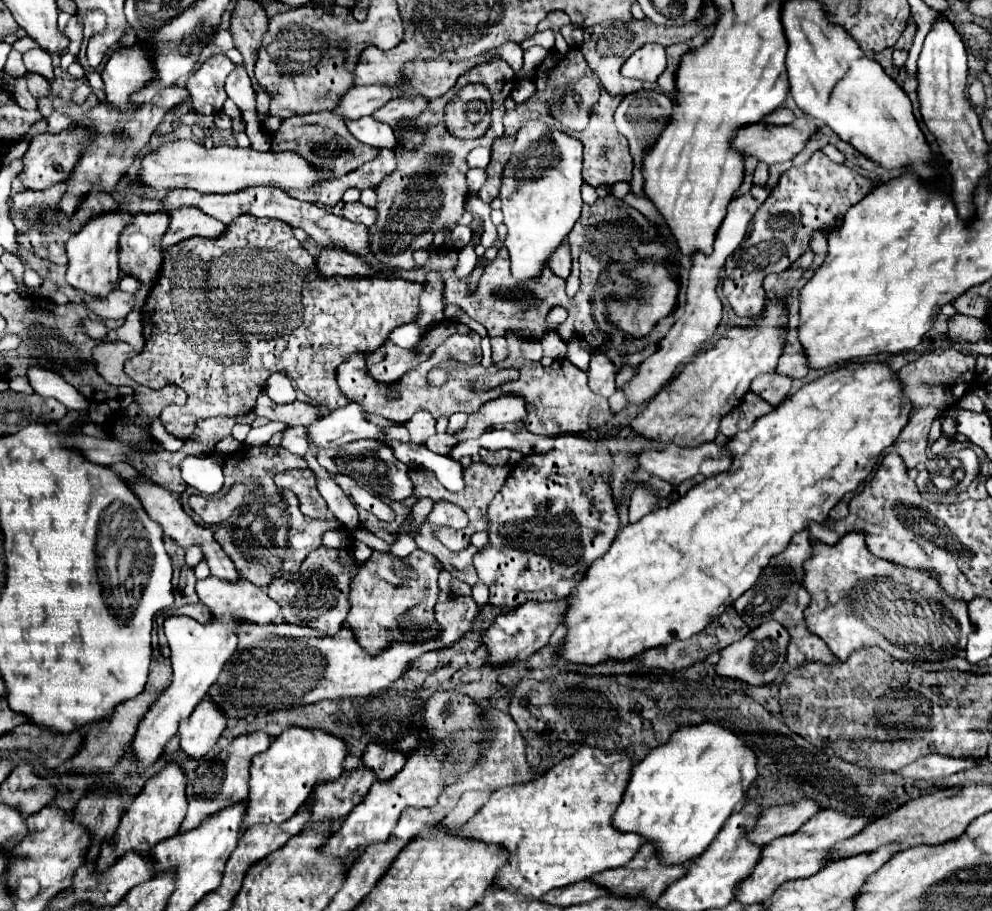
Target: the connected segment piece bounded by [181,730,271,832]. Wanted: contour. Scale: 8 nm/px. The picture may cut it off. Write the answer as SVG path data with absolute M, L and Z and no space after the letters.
M257 730L251 734L241 734L241 736L233 738L233 742L225 750L221 750L217 758L199 764L193 778L187 782L189 810L187 810L187 816L181 824L181 832L199 826L199 822L203 822L203 818L207 818L207 814L213 814L213 812L217 812L217 810L221 810L233 802L245 800L249 794L251 758L255 754L265 752L269 748L269 744L271 744L271 738L263 730Z

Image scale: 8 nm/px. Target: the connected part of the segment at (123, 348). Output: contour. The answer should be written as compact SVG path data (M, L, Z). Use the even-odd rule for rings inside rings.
M99 342L93 348L93 360L97 374L101 374L109 384L131 384L129 376L123 372L125 360L133 356L133 350L121 342Z

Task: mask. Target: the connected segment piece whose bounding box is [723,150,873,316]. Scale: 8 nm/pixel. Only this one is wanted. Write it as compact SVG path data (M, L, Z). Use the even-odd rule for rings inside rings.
M817 150L809 158L807 164L793 166L791 170L781 174L779 184L773 188L773 192L763 202L763 206L757 210L757 214L755 214L755 218L753 218L753 222L749 226L749 232L747 232L745 240L741 242L739 250L735 250L735 254L731 254L731 258L727 258L725 280L723 280L723 294L729 300L731 308L739 316L755 316L755 308L759 308L759 290L761 290L763 278L767 274L781 274L781 272L785 272L809 248L811 236L815 232L839 228L839 224L843 222L845 212L853 204L863 200L871 192L871 188L873 188L873 182L869 178L857 174L855 170L847 168L845 164L831 162L821 150Z

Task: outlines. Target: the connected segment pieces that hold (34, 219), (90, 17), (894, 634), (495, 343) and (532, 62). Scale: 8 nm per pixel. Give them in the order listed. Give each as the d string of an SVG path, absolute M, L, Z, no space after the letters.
M59 182L59 184L55 184L55 186L47 188L47 190L39 190L39 192L37 190L25 190L25 192L15 194L13 204L11 204L11 220L13 220L15 228L17 228L17 242L25 250L29 250L29 252L33 252L33 254L37 254L41 258L49 258L53 262L59 262L59 264L65 264L65 242L67 242L67 238L71 238L71 234L75 234L75 230L79 230L79 226L87 218L91 218L91 216L95 216L95 214L99 214L103 210L115 210L115 204L117 204L111 198L111 194L91 190L81 200L75 214L69 218L67 214L63 214L57 208L59 200L65 194L65 190L67 190L65 182Z
M93 10L93 12L87 12L83 14L83 24L85 24L85 42L89 40L89 32L103 32L107 28L107 22L105 22L105 14L101 10Z
M847 532L833 546L813 540L811 548L813 554L803 564L801 580L801 586L811 594L805 622L839 660L845 662L853 652L869 646L877 646L905 662L941 662L965 650L967 636L975 630L967 614L967 602L949 596L931 570L917 570L873 556L863 532Z
M505 336L491 338L491 350L493 350L493 362L501 362L501 356L507 356L507 338Z
M531 46L529 50L525 50L523 60L525 60L527 72L533 72L533 70L547 58L547 54L549 54L549 52L547 52L543 46Z

